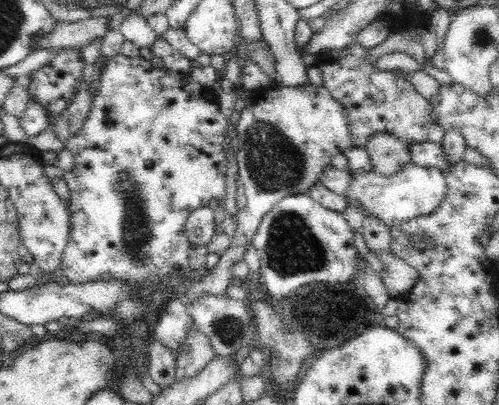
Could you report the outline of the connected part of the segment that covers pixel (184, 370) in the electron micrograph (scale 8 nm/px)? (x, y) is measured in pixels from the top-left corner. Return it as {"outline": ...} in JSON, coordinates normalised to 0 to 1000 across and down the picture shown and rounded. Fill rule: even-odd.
{"outline":[[[385,790],[381,812],[365,847],[357,872],[349,872],[353,884],[353,926],[349,941],[365,941],[373,933],[389,931],[419,891],[435,879],[423,854],[421,837],[413,832]]]}

